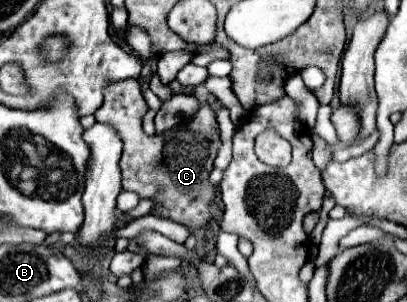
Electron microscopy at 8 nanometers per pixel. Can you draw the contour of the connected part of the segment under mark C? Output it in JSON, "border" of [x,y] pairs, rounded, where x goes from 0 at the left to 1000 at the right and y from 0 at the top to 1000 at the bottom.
{"border":[[[317,258],[258,291],[253,351],[233,371],[238,404],[287,424],[302,464],[302,517],[292,556],[302,576],[302,629],[327,629],[346,656],[376,656],[381,682],[371,709],[415,722],[464,755],[494,755],[514,735],[514,669],[528,649],[528,616],[509,603],[523,563],[523,530],[543,490],[543,437],[528,397],[528,364],[494,344],[489,364],[455,417],[430,417],[400,444],[361,450],[346,424],[351,311],[342,272]]]}

